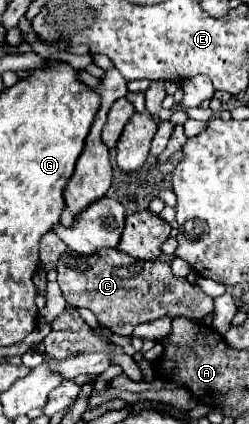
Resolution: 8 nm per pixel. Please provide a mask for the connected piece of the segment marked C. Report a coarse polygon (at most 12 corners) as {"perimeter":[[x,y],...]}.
{"perimeter":[[63,252],[57,282],[129,336],[161,316],[203,320],[213,298],[167,262]]}

